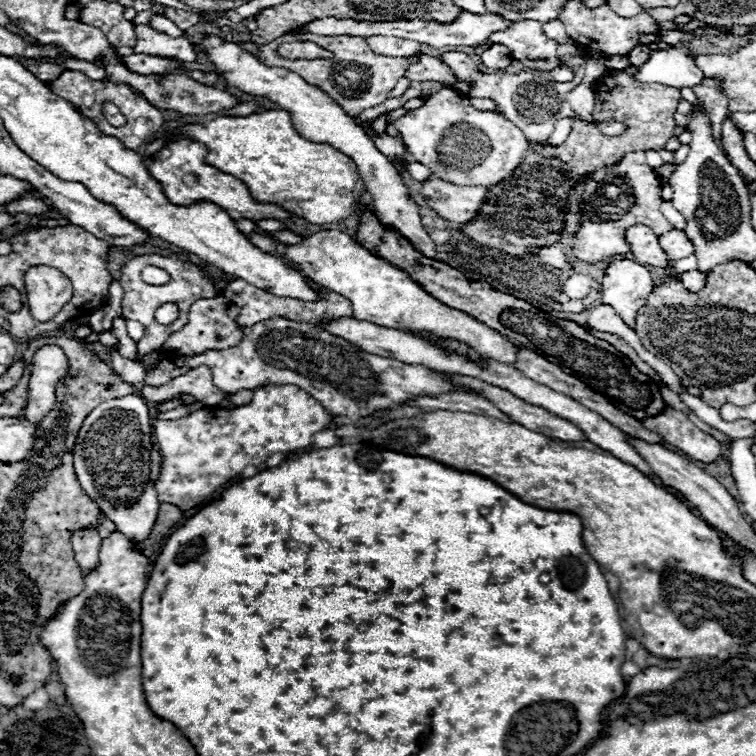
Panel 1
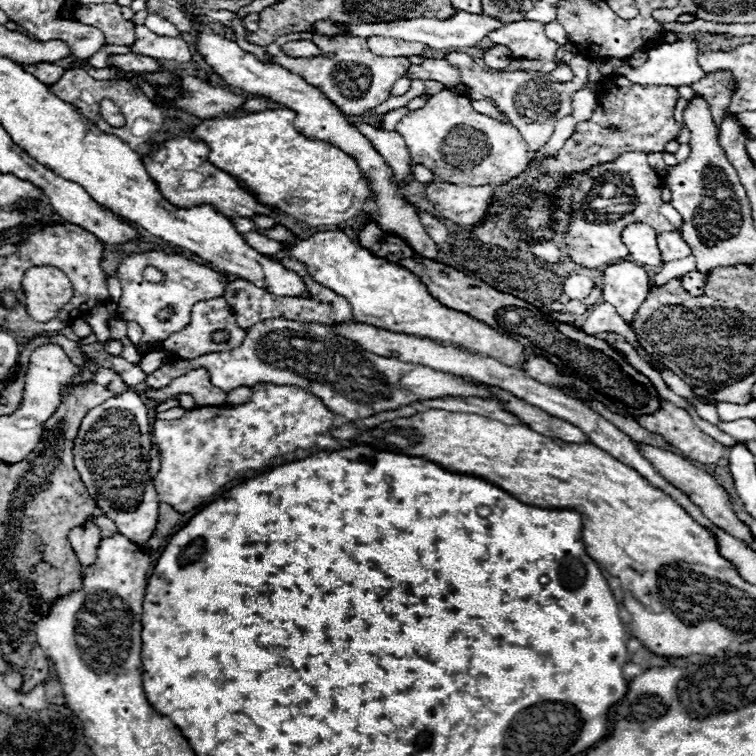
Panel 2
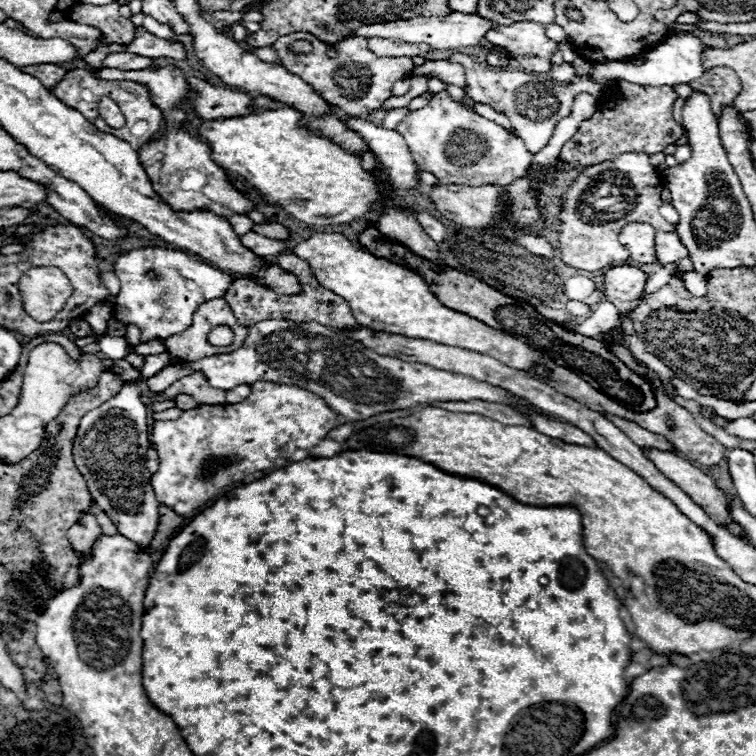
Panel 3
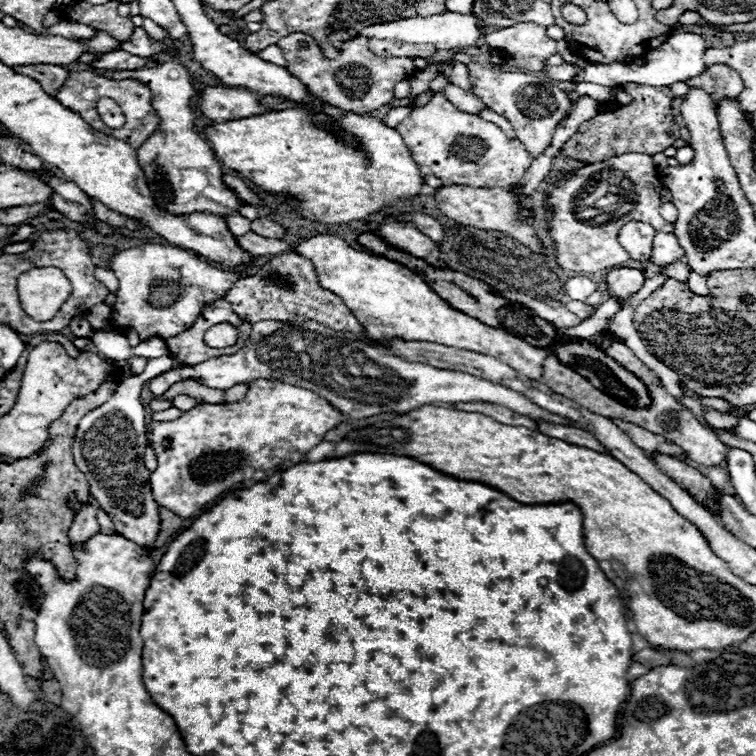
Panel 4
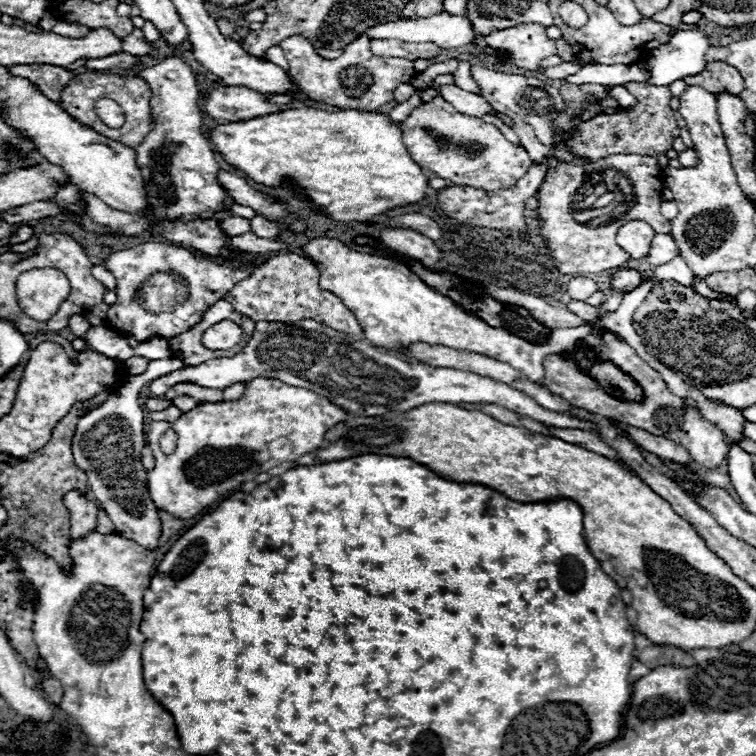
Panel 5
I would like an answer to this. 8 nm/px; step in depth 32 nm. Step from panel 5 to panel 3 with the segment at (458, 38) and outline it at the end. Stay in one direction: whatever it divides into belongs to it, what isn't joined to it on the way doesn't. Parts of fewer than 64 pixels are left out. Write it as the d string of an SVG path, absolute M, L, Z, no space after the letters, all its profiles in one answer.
M452 12L444 18L432 16L432 18L410 18L410 20L398 20L398 22L384 22L384 24L366 24L360 26L354 34L364 36L364 38L394 38L394 40L404 40L404 42L424 42L430 44L434 50L448 50L448 48L466 48L466 46L476 46L488 30L496 28L490 20L484 20L482 16L476 14L462 14L462 12Z

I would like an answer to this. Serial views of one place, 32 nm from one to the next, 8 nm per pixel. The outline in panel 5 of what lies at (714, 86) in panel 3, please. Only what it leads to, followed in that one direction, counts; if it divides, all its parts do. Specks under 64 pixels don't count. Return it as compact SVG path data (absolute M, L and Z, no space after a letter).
M712 62L706 66L704 72L696 74L696 76L688 76L684 82L690 86L700 86L700 88L712 92L714 96L718 96L720 92L738 96L744 90L744 80L740 78L740 72L736 72L736 68L732 68L724 62Z

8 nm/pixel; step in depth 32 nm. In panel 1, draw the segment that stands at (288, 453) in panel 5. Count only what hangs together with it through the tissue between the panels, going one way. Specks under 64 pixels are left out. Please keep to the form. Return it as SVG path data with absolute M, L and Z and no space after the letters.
M298 386L256 388L252 404L238 406L234 410L224 410L220 406L212 406L212 408L202 408L180 420L156 420L154 422L154 442L160 446L160 452L164 458L160 476L154 482L158 500L176 504L182 510L190 510L190 508L194 508L194 504L204 502L224 482L242 474L244 468L260 466L276 452L288 454L288 452L296 452L300 448L302 450L310 448L312 434L326 430L330 420L332 420L332 416L326 412L326 408Z

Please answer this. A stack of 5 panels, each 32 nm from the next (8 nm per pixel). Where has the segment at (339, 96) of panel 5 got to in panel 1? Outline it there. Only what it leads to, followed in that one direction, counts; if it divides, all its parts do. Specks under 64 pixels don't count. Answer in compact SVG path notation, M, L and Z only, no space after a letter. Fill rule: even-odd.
M284 34L284 36L276 38L274 42L260 46L260 54L256 58L262 64L288 68L288 70L300 74L308 84L318 86L320 90L328 92L350 116L358 116L364 108L372 108L374 104L382 104L388 98L388 92L396 86L396 82L404 76L404 72L410 66L410 62L406 58L396 60L390 56L374 54L368 48L368 44L364 42L364 38L358 38L358 36L312 36L312 34L290 36L290 34ZM296 40L314 42L322 48L330 50L334 54L334 58L330 58L330 60L286 60L286 58L280 58L276 54L276 48L282 42L296 42Z

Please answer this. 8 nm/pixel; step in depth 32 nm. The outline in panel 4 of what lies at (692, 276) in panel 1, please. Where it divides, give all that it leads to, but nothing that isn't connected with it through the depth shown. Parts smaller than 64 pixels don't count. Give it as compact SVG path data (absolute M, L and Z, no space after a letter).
M690 272L686 286L696 294L696 296L708 296L708 288L706 288L706 278L704 276L696 276L696 272Z

